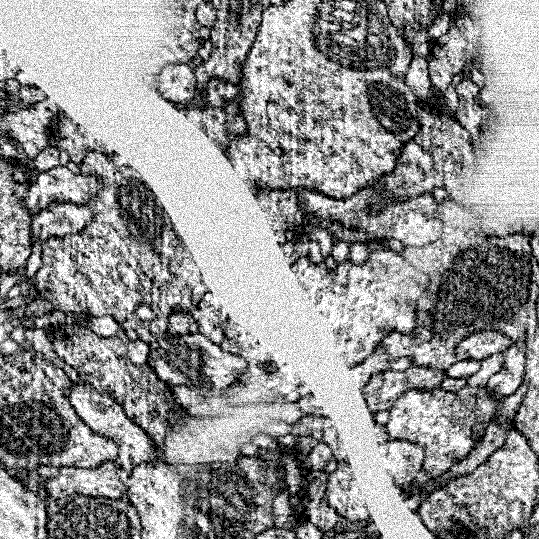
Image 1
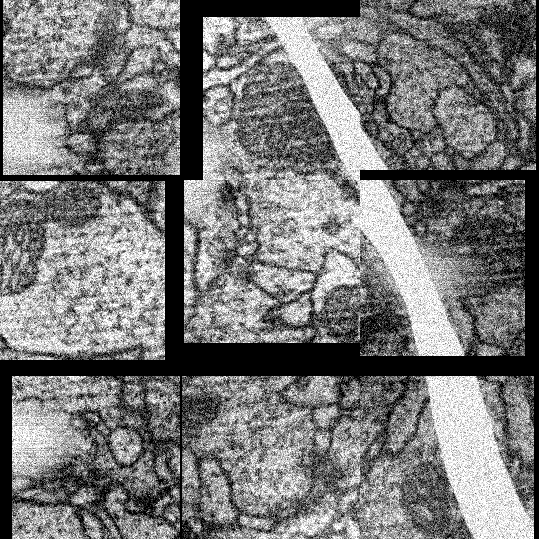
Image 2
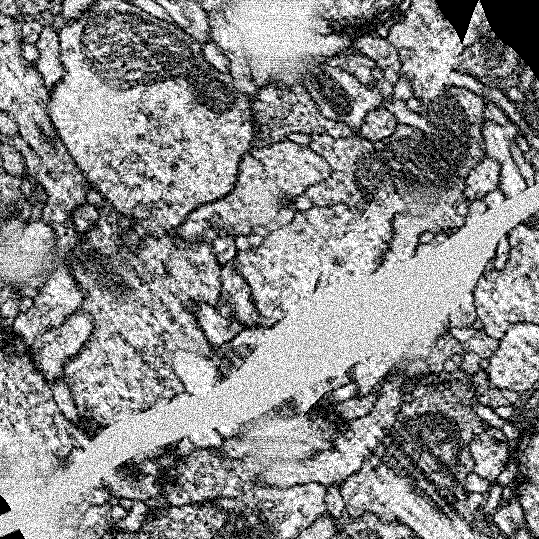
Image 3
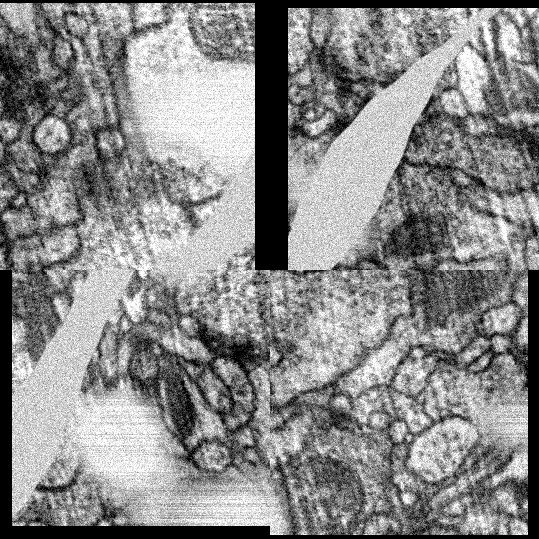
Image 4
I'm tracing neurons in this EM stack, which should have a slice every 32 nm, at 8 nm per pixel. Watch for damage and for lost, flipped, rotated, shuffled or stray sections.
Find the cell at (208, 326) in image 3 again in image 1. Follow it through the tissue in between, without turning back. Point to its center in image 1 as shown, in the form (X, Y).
(179, 323)

